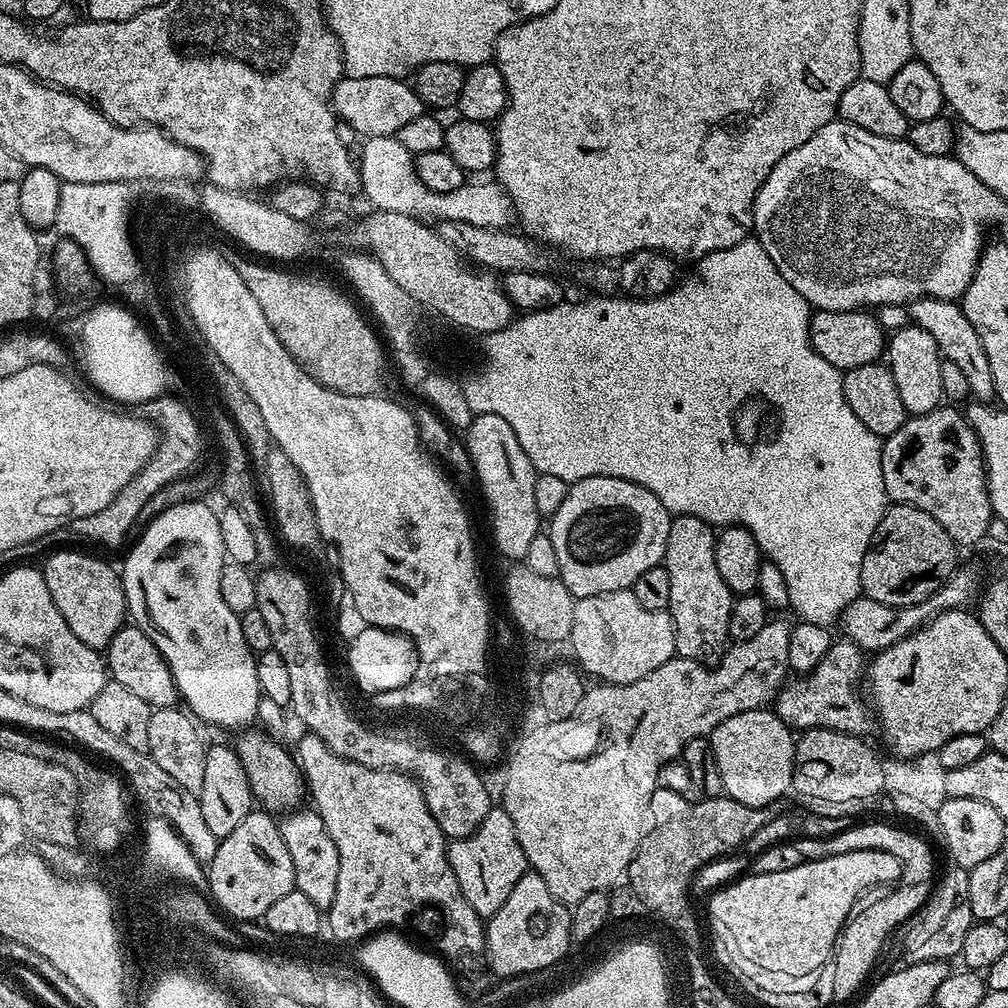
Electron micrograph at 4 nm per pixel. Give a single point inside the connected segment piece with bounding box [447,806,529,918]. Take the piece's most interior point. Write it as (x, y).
(488, 863)

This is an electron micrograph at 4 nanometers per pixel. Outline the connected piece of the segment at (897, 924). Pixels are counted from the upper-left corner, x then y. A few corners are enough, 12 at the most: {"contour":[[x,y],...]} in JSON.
{"contour":[[901,883],[849,919],[836,941],[834,1001],[865,987],[894,931],[926,902]]}

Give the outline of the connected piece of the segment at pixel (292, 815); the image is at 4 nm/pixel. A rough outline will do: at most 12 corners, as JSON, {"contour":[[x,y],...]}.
{"contour":[[311,807],[289,811],[280,833],[295,891],[327,910],[338,887],[338,846]]}

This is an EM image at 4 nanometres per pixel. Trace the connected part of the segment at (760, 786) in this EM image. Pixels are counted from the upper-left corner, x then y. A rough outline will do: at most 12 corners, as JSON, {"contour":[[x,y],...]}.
{"contour":[[775,711],[710,739],[724,792],[766,808],[793,791],[796,740]]}

